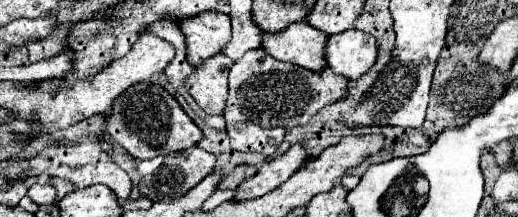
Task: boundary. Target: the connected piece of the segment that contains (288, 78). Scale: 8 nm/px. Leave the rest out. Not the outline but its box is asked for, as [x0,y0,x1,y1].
[223,47,347,155]

